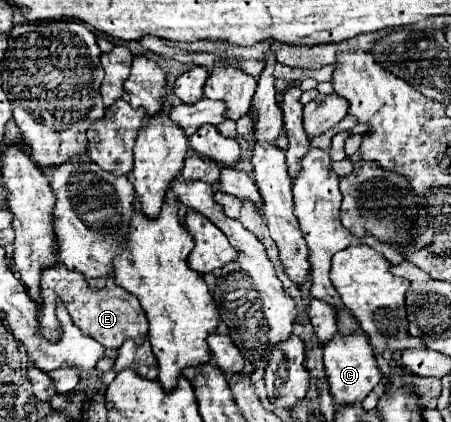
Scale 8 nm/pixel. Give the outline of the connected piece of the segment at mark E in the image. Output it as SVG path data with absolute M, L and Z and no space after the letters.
M57 248L57 262L43 270L41 274L41 298L43 298L43 316L41 316L41 332L43 336L53 340L53 316L55 316L55 300L61 298L73 324L79 326L81 330L87 330L89 336L93 336L99 344L105 348L119 348L123 340L131 338L135 342L141 342L141 338L147 334L147 320L145 312L139 306L139 300L117 286L107 286L107 288L91 288L87 278L79 272L67 270L67 266L61 264L59 260L59 248Z

